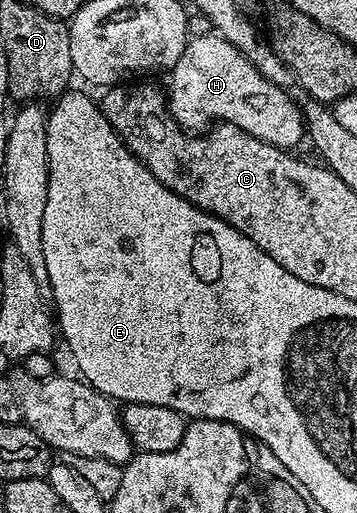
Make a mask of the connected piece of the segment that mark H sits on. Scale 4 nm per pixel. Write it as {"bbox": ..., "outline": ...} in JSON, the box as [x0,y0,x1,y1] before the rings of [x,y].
{"bbox":[166,32,305,151],"outline":[[[216,32],[189,37],[182,56],[170,68],[172,79],[166,85],[166,101],[172,118],[188,132],[200,132],[207,118],[229,122],[250,136],[291,151],[305,137],[304,115],[287,89],[276,86]]]}

